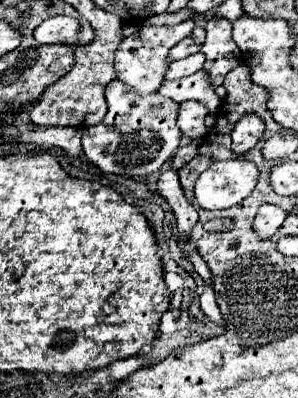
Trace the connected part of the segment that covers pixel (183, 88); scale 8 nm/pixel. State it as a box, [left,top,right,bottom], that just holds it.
[159,71,219,113]

